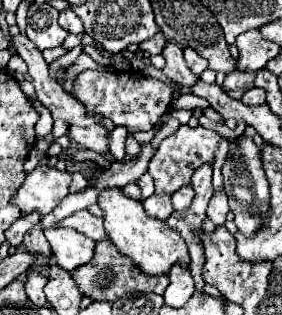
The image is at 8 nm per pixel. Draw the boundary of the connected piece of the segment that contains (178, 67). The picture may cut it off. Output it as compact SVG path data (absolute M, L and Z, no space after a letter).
M172 41L166 43L166 49L162 49L162 57L166 59L166 67L162 69L162 73L174 81L174 83L180 83L180 85L192 85L196 83L196 75L188 69L184 57L182 57L182 49L178 45L174 45Z

